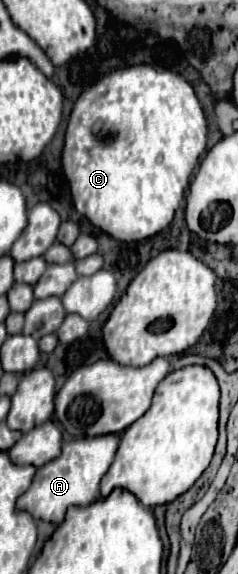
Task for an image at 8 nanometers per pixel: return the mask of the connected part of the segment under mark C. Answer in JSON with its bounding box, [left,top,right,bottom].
[62,64,208,242]

